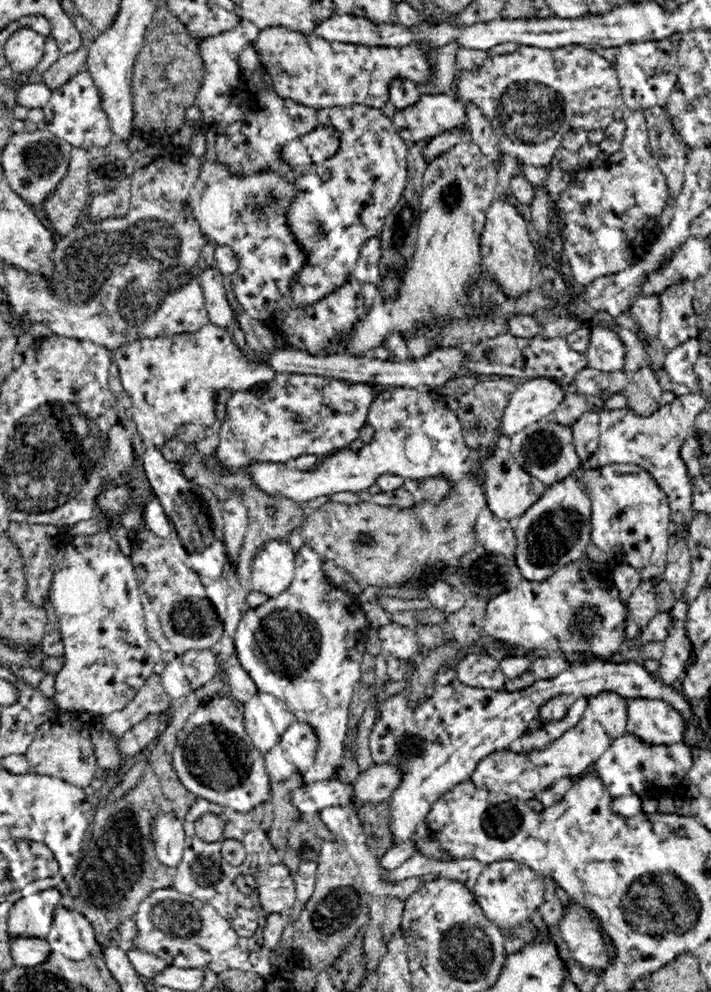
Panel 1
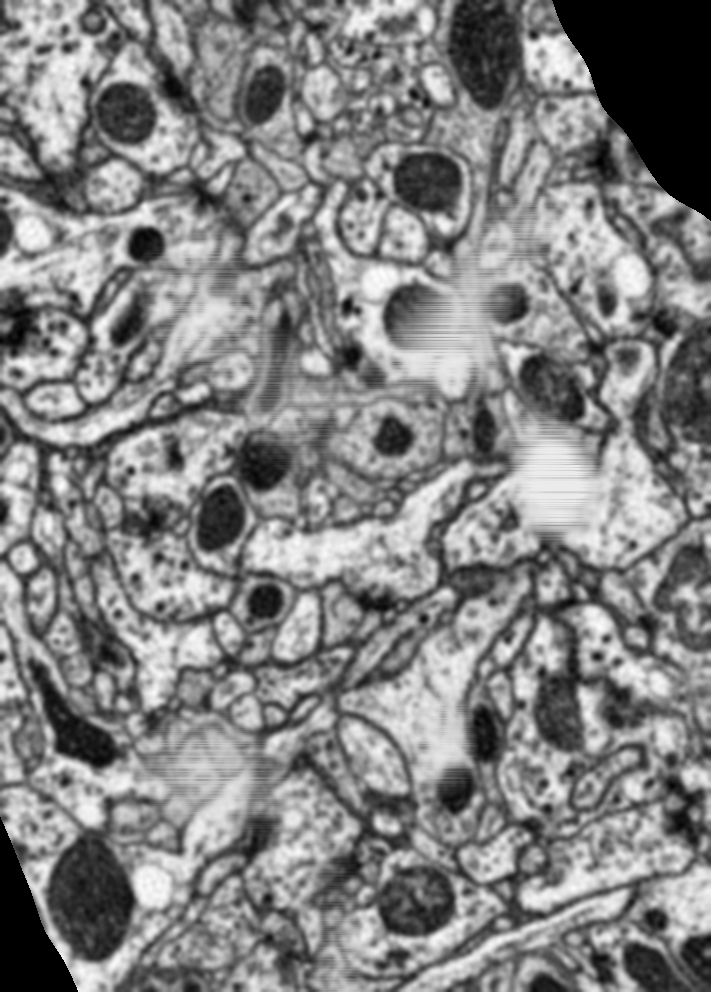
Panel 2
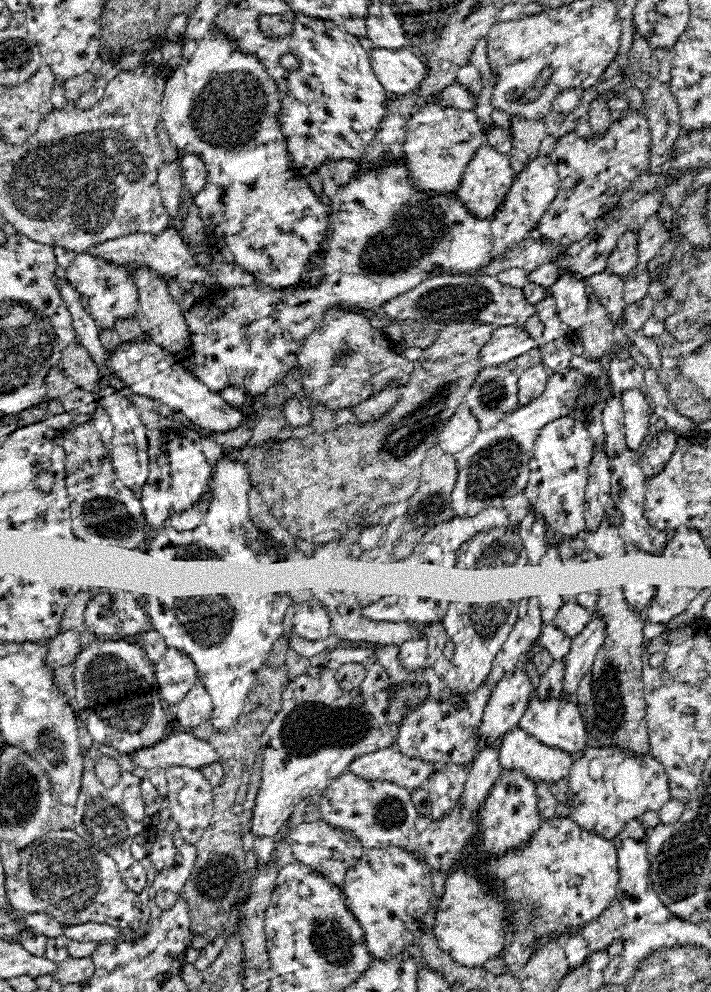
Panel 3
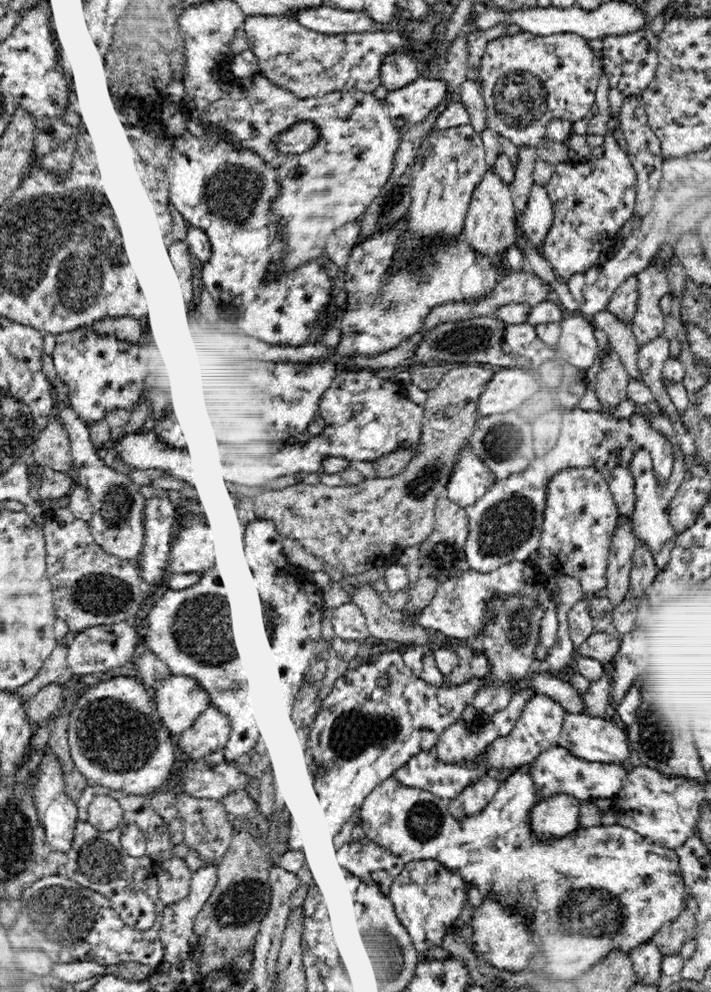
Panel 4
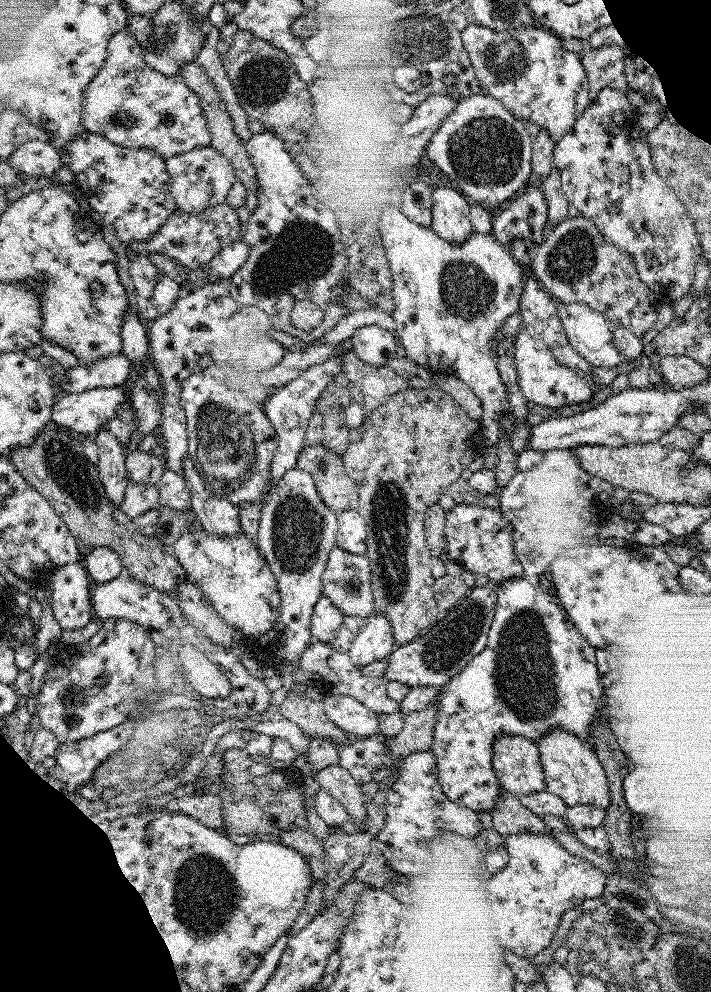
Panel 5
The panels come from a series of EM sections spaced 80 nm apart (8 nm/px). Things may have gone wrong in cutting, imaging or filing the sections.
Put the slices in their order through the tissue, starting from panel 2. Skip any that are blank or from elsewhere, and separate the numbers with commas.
2, 1, 4, 3, 5

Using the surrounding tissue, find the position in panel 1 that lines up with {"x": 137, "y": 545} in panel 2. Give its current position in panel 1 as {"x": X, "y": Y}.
{"x": 635, "y": 551}

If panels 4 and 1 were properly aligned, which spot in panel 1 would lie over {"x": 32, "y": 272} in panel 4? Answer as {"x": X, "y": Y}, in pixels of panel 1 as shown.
{"x": 89, "y": 296}

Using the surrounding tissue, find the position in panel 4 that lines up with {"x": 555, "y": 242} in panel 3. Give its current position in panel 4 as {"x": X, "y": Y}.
{"x": 559, "y": 276}

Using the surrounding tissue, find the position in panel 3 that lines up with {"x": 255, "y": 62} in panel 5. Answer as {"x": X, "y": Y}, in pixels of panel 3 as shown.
{"x": 211, "y": 901}

